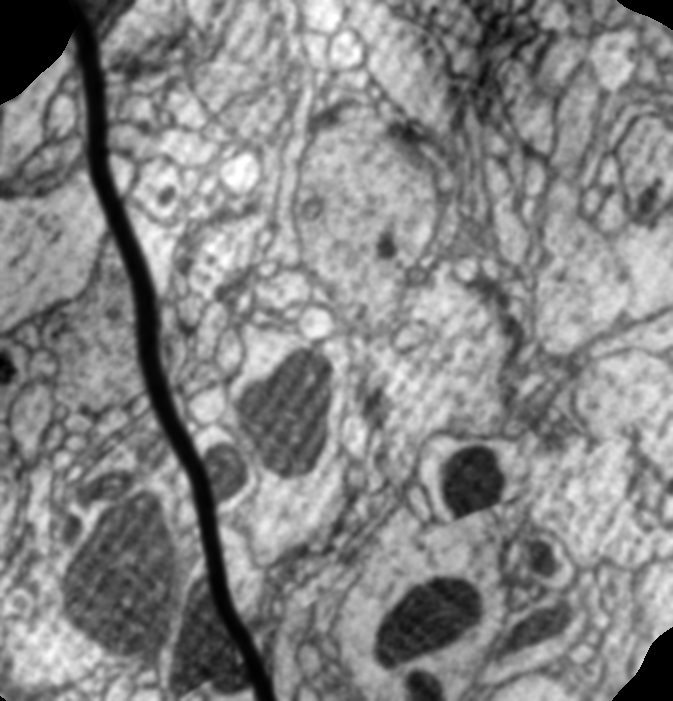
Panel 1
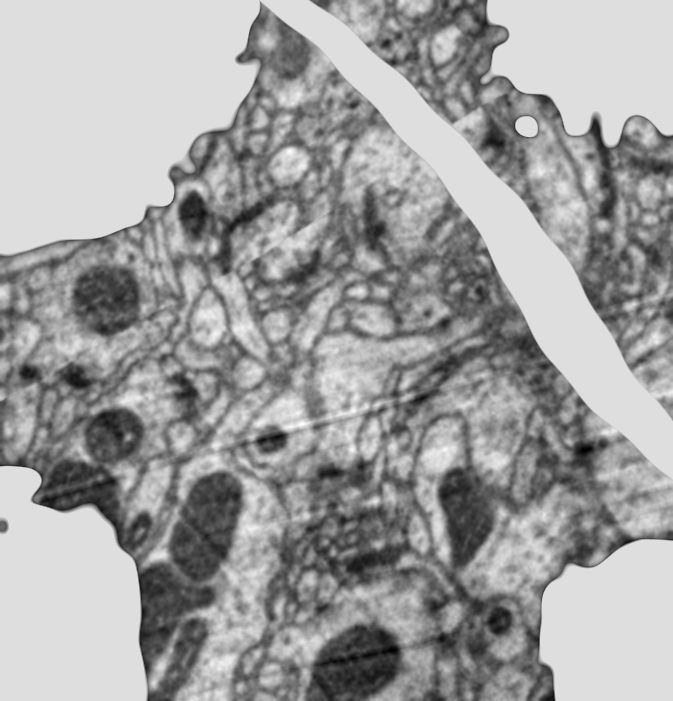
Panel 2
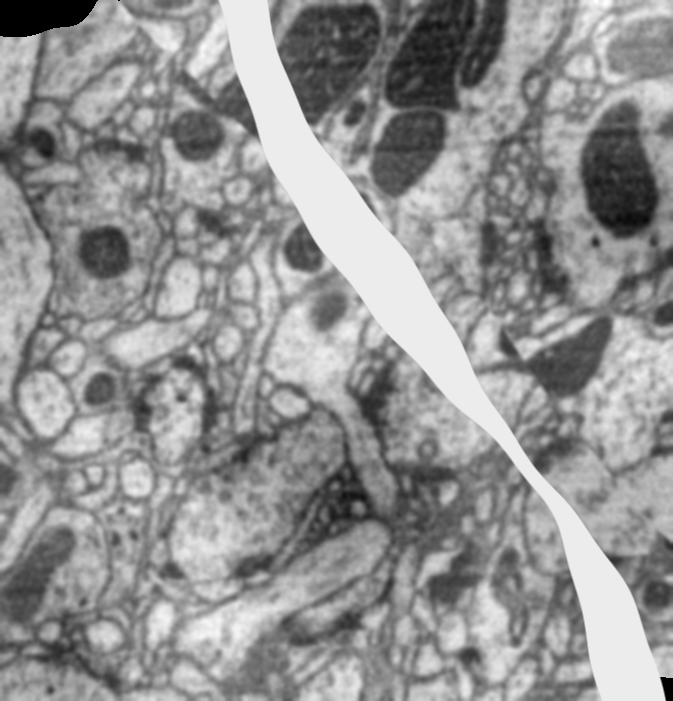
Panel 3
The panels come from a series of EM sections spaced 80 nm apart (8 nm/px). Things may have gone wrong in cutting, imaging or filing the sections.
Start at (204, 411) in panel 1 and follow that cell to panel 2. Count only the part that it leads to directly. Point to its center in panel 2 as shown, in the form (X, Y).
(248, 371)

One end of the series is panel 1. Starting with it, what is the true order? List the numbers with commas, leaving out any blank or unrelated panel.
1, 3, 2

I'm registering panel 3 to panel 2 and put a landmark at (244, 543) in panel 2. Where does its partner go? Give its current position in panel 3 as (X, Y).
(443, 168)

